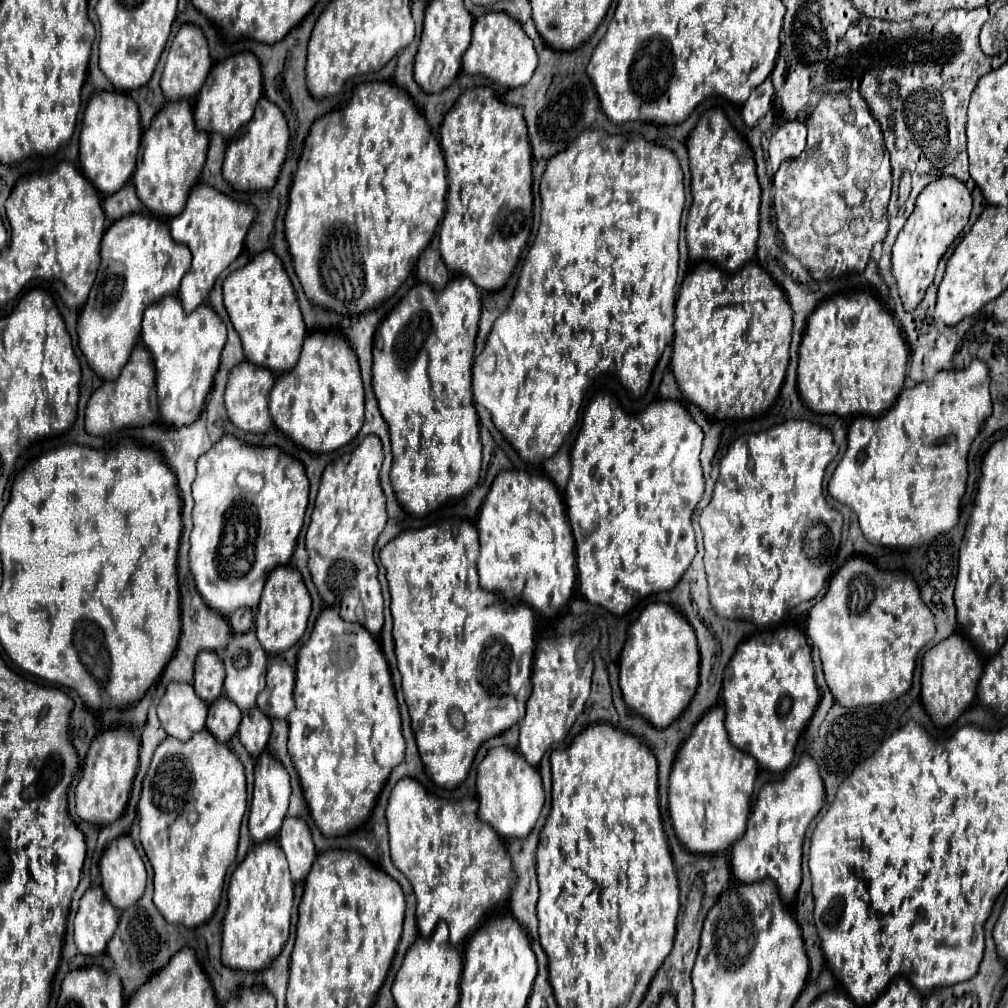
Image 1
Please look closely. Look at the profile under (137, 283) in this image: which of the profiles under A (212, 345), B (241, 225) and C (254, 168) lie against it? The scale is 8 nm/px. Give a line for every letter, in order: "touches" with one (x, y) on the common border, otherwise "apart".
A: touches (147, 307)
B: touches (189, 251)
C: apart

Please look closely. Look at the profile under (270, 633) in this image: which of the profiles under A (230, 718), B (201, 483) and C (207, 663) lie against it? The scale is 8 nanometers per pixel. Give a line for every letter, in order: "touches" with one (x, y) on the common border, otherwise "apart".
A: apart
B: touches (266, 581)
C: apart

